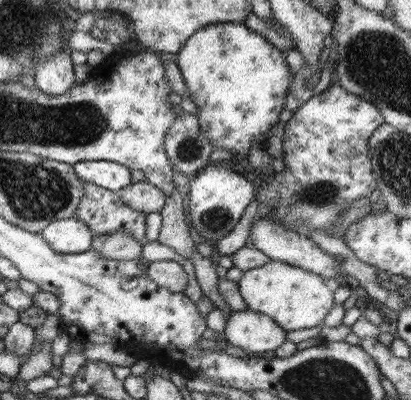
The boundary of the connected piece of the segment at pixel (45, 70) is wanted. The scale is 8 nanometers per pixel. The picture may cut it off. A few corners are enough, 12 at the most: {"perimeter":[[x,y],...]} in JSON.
{"perimeter":[[68,51],[41,58],[34,85],[58,96],[75,84]]}

